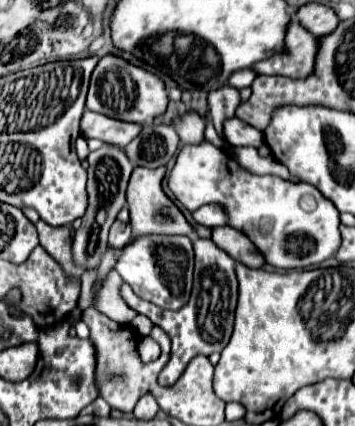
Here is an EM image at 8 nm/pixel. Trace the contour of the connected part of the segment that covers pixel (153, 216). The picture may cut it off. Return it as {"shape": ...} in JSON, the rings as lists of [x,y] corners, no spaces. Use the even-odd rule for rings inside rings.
{"shape":[[[135,166],[131,180],[129,180],[129,188],[127,188],[127,206],[129,206],[129,224],[133,230],[131,240],[139,238],[139,236],[149,236],[149,234],[165,234],[165,236],[175,236],[175,234],[183,234],[189,238],[195,238],[197,232],[193,228],[193,224],[187,222],[187,218],[183,216],[183,212],[175,206],[175,202],[163,192],[163,178],[165,178],[167,168],[159,166],[159,168],[143,168],[143,166]]]}

